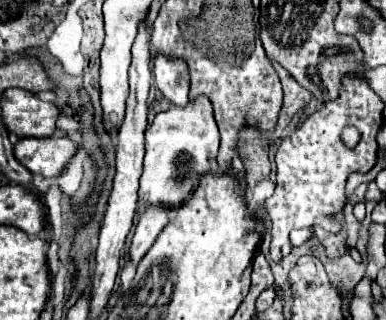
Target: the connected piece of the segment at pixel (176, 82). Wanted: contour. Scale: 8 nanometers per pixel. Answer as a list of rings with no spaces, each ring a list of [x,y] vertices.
[[[157,53],[153,75],[157,89],[173,105],[185,107],[189,103],[189,69],[181,59]]]

